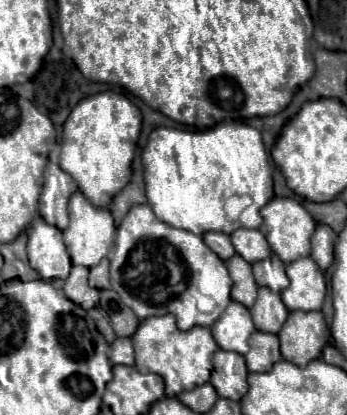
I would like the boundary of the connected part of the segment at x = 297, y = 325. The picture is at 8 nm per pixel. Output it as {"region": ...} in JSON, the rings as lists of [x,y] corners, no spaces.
{"region":[[[291,311],[283,329],[279,331],[281,355],[305,367],[317,359],[327,343],[327,323],[321,311]]]}

